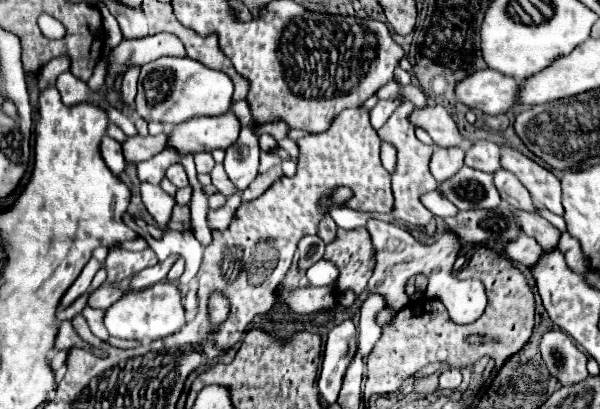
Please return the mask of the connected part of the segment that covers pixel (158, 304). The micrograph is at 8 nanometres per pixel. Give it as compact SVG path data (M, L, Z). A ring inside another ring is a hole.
M158 282L144 290L126 292L122 300L118 300L112 308L106 310L104 324L110 336L116 336L116 338L134 338L142 342L142 340L156 340L156 338L170 336L186 326L182 294L178 286L172 282Z

